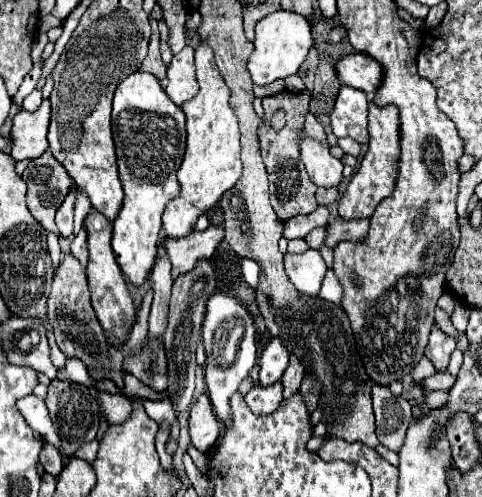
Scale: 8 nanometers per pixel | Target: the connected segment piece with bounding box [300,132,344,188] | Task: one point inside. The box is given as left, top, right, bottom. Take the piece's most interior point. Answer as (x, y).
(325, 171)

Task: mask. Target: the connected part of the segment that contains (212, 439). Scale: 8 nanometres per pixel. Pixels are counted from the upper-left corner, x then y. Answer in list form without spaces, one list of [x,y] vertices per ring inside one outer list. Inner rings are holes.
[[[200,394],[198,400],[192,404],[192,410],[190,410],[190,440],[192,444],[200,450],[200,452],[210,452],[212,446],[216,444],[218,436],[220,436],[220,420],[216,420],[216,414],[212,410],[212,402],[206,394]]]

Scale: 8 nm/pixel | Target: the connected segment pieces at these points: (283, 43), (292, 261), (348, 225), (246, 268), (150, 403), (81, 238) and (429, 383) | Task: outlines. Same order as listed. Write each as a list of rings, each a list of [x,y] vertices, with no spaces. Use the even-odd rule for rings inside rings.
[[[278,10],[268,16],[264,16],[256,24],[256,40],[254,46],[256,50],[252,52],[248,60],[248,72],[254,80],[254,84],[270,84],[280,78],[288,78],[300,70],[300,64],[304,62],[308,50],[312,48],[312,24],[308,18],[302,18],[296,12],[286,12]]]
[[[306,250],[302,254],[284,254],[286,274],[292,284],[304,284],[308,294],[318,294],[326,274],[326,262],[318,250]]]
[[[336,220],[332,224],[326,224],[326,230],[328,230],[326,246],[334,248],[344,240],[362,242],[368,236],[368,226],[370,226],[370,220]]]
[[[248,258],[242,260],[242,274],[244,274],[244,280],[252,288],[258,286],[258,282],[260,282],[260,268],[258,268],[258,264],[254,260],[248,260]]]
[[[144,400],[144,408],[148,412],[148,416],[158,424],[166,424],[172,426],[172,422],[176,420],[176,410],[172,410],[172,402],[170,400],[162,400],[162,402],[154,402],[154,400]]]
[[[86,226],[80,230],[80,234],[72,240],[72,254],[86,266],[88,262],[88,246],[86,246]]]
[[[446,370],[444,372],[436,372],[434,376],[430,376],[430,378],[426,378],[420,386],[422,386],[422,390],[426,390],[426,392],[430,392],[430,390],[450,390],[452,386],[454,386],[454,376],[450,376]]]

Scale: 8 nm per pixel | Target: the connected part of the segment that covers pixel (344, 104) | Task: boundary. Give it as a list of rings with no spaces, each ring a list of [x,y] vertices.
[[[342,86],[340,94],[336,98],[334,112],[330,116],[332,120],[332,134],[336,138],[352,138],[358,144],[368,144],[368,100],[366,94]]]

